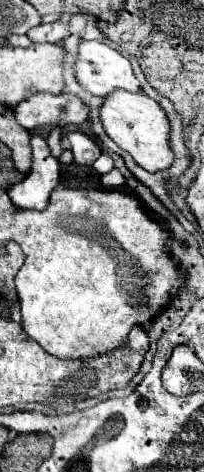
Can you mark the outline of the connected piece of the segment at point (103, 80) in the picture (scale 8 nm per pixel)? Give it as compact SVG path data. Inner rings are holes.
M80 41L74 75L86 91L98 97L104 97L114 89L140 91L130 61L116 49L98 41Z

